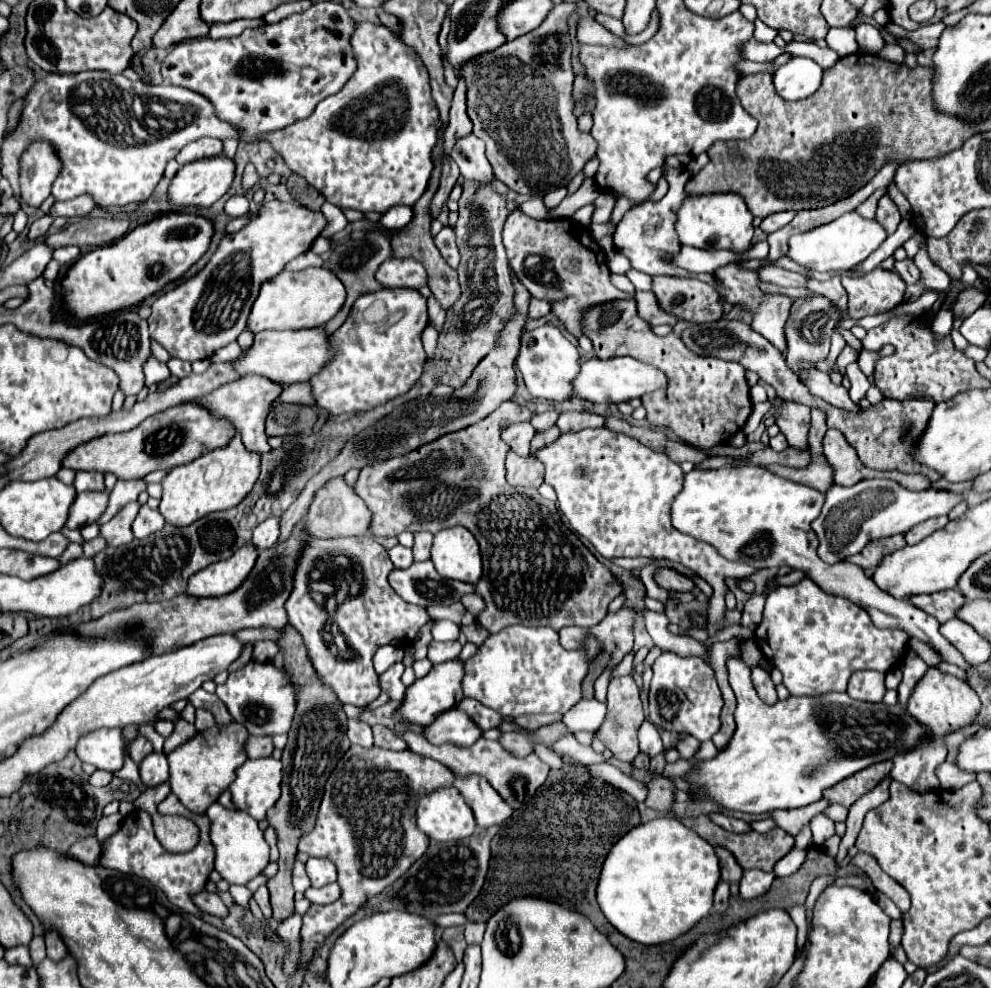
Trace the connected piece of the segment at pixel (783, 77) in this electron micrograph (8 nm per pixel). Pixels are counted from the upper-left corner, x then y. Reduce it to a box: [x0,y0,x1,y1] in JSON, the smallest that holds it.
[774,58,822,100]

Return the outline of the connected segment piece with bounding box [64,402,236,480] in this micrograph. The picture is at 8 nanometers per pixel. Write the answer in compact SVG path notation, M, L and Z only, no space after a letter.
M188 402L188 404L168 408L156 416L150 416L140 426L128 432L104 434L104 436L92 438L86 444L80 444L66 456L64 466L72 470L112 472L120 480L138 480L154 470L170 470L178 464L190 464L202 454L214 448L226 446L226 442L234 434L236 430L234 426L226 424L226 418L218 418L210 414L210 410Z

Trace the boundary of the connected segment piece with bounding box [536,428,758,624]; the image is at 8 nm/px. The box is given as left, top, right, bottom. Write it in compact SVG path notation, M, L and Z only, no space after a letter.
M586 428L562 434L536 456L546 466L544 482L556 490L562 514L604 558L648 556L680 562L714 588L708 620L714 624L724 622L724 594L728 590L724 580L731 576L730 572L745 572L745 577L750 577L758 570L746 562L730 562L722 558L710 544L682 534L672 526L670 504L682 490L684 482L684 472L676 462L662 452L650 450L632 436L608 428Z

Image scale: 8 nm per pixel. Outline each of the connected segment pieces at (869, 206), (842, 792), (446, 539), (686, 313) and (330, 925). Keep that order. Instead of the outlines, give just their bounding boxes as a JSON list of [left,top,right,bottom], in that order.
[[856,190,886,218],[824,760,892,808],[432,526,482,584],[652,276,724,324],[298,746,454,966]]

